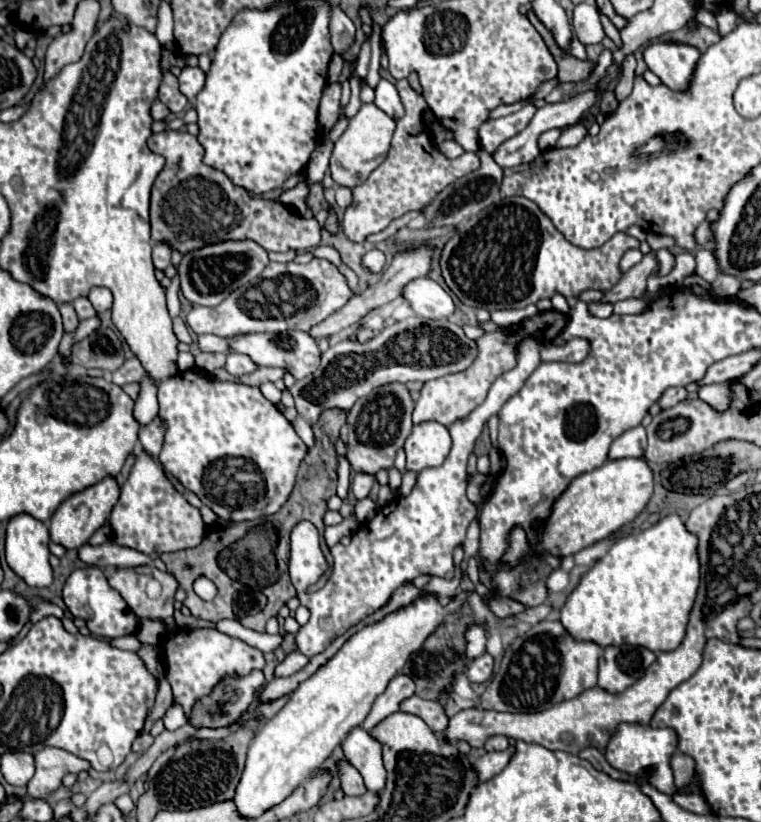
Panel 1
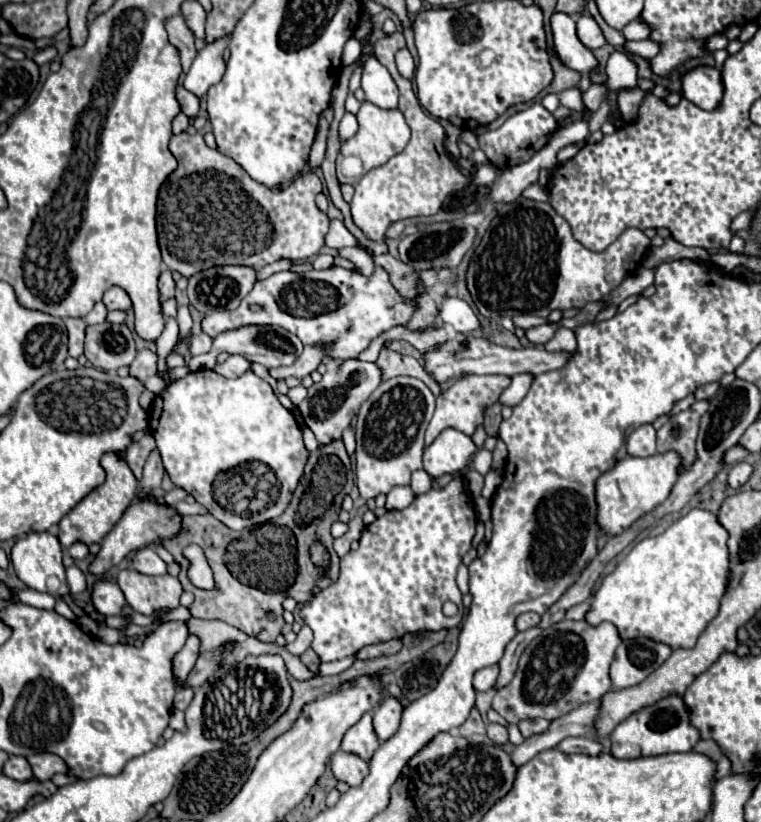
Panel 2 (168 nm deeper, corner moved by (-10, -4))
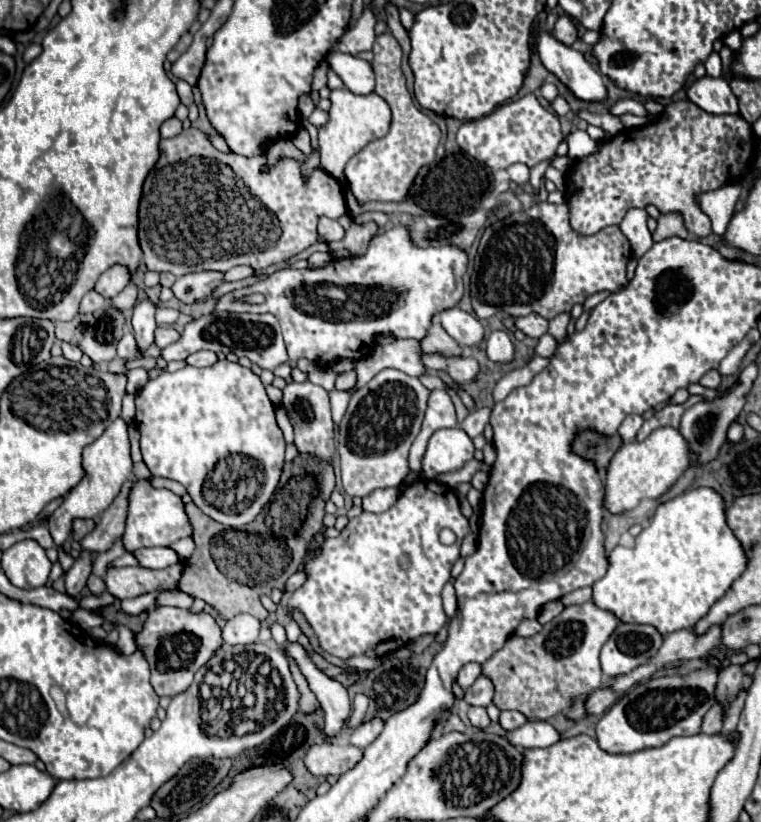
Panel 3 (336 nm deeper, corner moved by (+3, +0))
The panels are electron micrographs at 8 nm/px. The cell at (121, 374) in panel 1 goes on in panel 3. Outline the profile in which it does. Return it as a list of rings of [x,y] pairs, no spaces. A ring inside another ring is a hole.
[[[125,333],[125,335],[123,335],[123,339],[121,339],[119,345],[117,345],[117,355],[119,355],[119,357],[125,357],[125,359],[133,359],[133,357],[137,355],[133,333]]]

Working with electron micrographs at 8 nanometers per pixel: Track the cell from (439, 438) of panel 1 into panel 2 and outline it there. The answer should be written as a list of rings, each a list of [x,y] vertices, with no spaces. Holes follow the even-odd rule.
[[[444,429],[444,433],[424,449],[424,471],[430,477],[464,471],[474,453],[476,447],[468,435],[456,429]]]

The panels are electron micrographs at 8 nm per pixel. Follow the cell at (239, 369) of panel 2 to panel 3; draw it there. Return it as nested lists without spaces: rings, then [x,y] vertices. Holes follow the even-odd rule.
[[[199,351],[199,353],[191,353],[191,357],[185,359],[187,365],[195,365],[195,367],[209,367],[217,361],[217,355],[211,351]]]

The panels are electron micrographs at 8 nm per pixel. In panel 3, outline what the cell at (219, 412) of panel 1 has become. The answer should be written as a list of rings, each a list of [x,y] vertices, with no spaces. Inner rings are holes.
[[[227,359],[217,361],[211,367],[185,365],[179,371],[161,373],[157,379],[147,381],[147,385],[135,395],[135,405],[141,453],[153,477],[179,481],[205,515],[235,529],[251,523],[269,503],[285,461],[285,439],[277,427],[273,403],[269,401],[261,379],[251,369]],[[243,477],[247,477],[245,485],[241,483]],[[251,477],[255,477],[255,483],[249,485]],[[237,499],[243,499],[243,505],[239,505]]]

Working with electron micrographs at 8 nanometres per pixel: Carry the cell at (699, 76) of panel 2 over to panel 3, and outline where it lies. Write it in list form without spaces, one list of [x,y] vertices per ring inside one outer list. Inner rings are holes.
[[[723,77],[697,79],[689,87],[687,95],[695,105],[705,109],[707,113],[731,113],[731,115],[739,113],[737,97],[733,95],[729,83]]]

